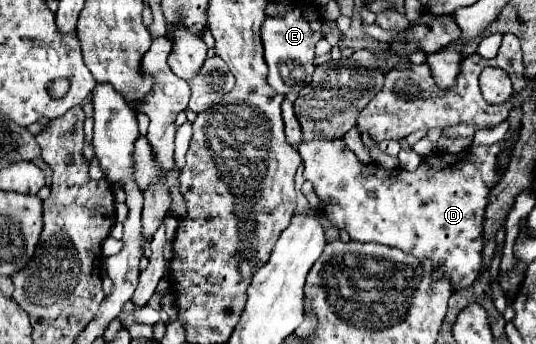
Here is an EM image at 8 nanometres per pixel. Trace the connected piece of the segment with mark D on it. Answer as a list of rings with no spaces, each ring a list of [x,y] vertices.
[[[507,132],[505,138],[491,146],[469,146],[459,154],[429,154],[419,164],[419,170],[407,172],[397,170],[389,176],[375,174],[379,168],[375,164],[359,164],[359,158],[345,146],[343,140],[313,140],[299,144],[299,154],[305,164],[303,176],[313,184],[317,196],[337,196],[339,204],[329,204],[325,208],[325,218],[329,218],[337,228],[347,230],[355,242],[379,242],[385,246],[399,248],[417,258],[427,258],[433,264],[433,278],[447,278],[453,290],[471,286],[479,274],[483,274],[483,220],[485,208],[489,204],[489,192],[501,180],[499,154],[507,150],[509,142],[515,144],[517,134]]]

